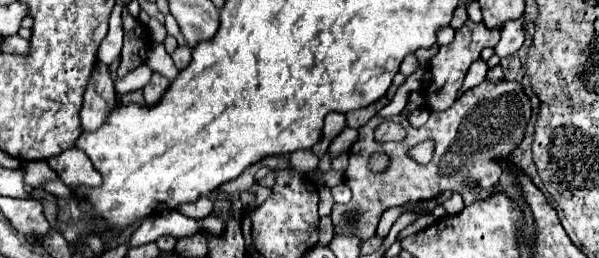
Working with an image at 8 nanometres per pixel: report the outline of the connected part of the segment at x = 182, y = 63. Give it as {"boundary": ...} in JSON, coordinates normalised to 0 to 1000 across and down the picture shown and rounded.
{"boundary":[[[299,178],[299,186],[285,209],[285,225],[289,225],[292,256],[295,256],[299,271],[306,271],[306,264],[319,240],[319,186],[316,186],[316,178]]]}

